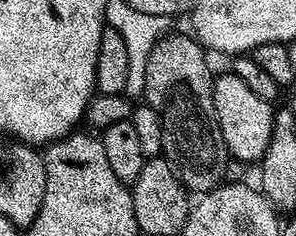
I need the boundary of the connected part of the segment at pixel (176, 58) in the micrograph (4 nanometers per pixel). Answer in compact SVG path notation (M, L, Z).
M167 33L151 52L147 62L144 102L153 108L156 116L160 116L162 154L178 171L178 179L182 181L182 185L190 192L195 192L194 190L205 192L222 185L230 153L224 144L224 132L220 132L220 124L216 120L216 108L212 104L214 78L212 73L210 74L209 64L206 63L207 51L197 37L187 34Z

